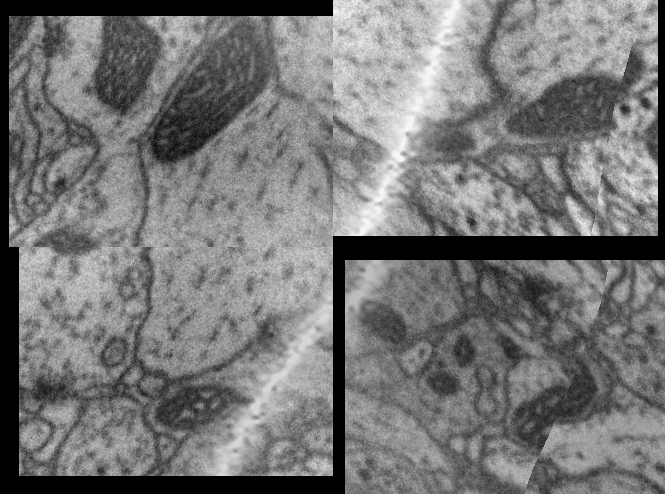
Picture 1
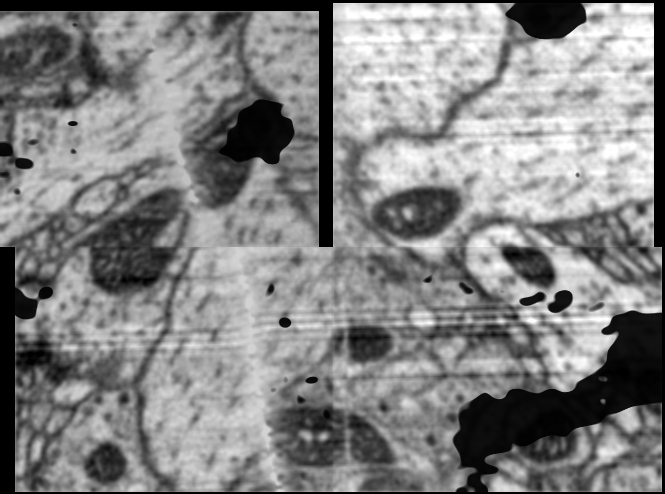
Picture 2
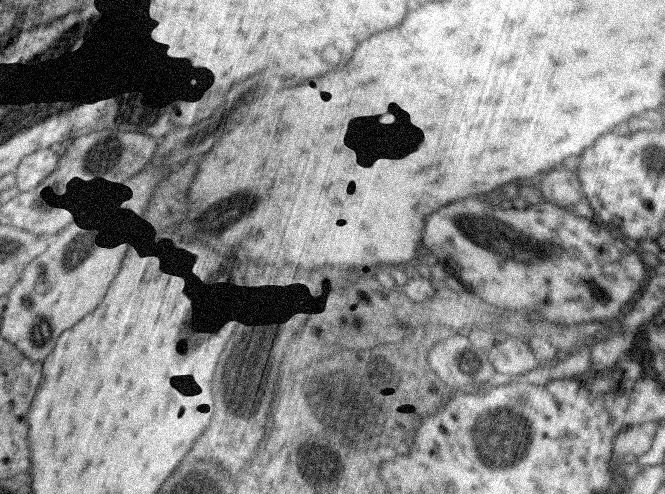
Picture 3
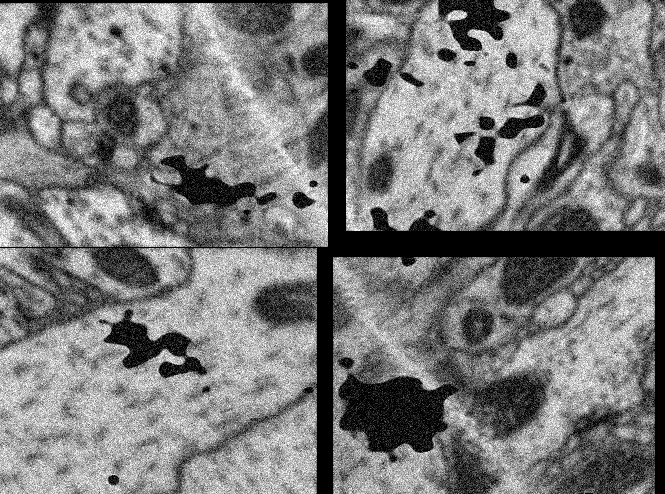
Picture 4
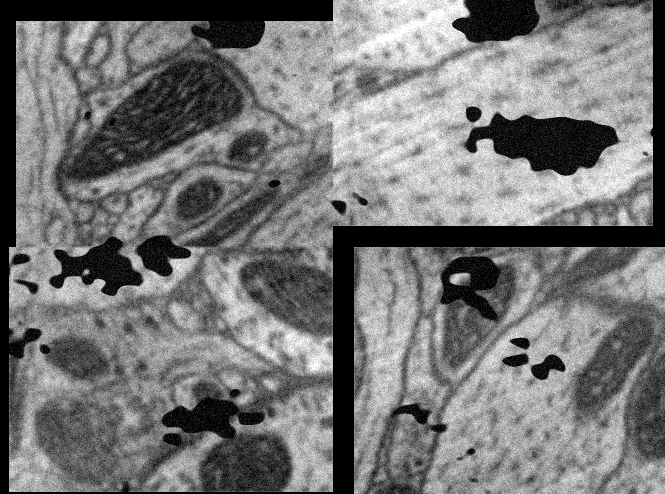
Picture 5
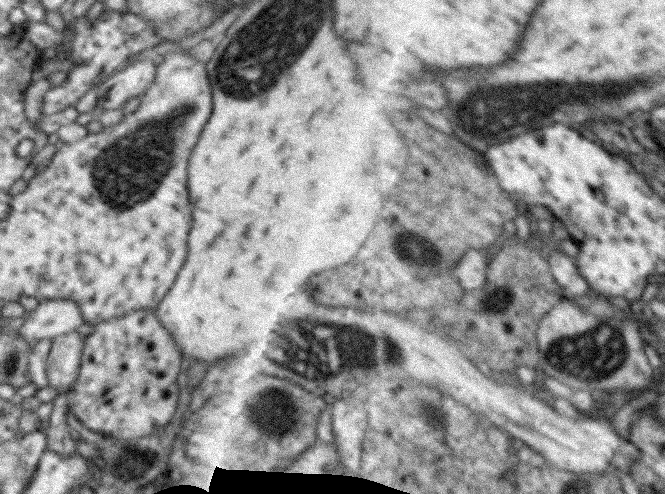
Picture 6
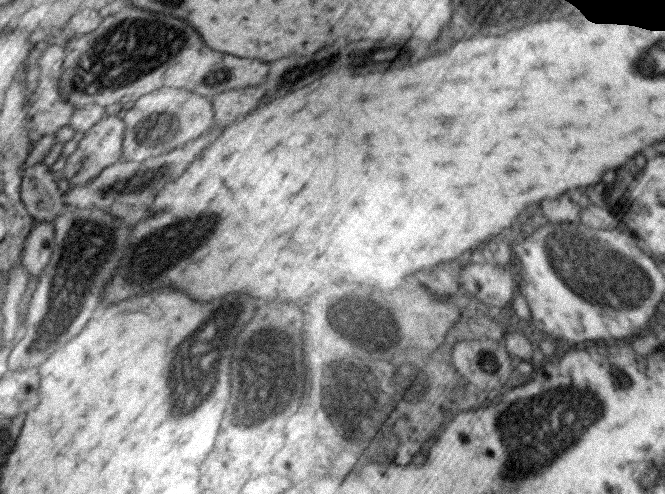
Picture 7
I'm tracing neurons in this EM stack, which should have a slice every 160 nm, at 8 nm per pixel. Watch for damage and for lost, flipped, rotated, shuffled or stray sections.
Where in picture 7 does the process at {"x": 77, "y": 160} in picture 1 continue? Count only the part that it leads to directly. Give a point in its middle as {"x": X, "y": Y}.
{"x": 103, "y": 145}

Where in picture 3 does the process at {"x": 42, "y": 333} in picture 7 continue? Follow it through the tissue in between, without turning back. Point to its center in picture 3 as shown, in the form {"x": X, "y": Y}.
{"x": 81, "y": 261}

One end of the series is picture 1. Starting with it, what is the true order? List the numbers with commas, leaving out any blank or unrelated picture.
1, 6, 2, 4, 3, 5, 7

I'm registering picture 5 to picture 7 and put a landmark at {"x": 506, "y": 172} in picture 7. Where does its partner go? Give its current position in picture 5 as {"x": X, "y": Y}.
{"x": 522, "y": 182}

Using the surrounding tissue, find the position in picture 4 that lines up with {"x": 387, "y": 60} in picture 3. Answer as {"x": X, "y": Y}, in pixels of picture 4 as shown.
{"x": 213, "y": 431}

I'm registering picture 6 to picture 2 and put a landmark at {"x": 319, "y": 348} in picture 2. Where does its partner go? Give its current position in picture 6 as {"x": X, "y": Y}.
{"x": 334, "y": 258}

